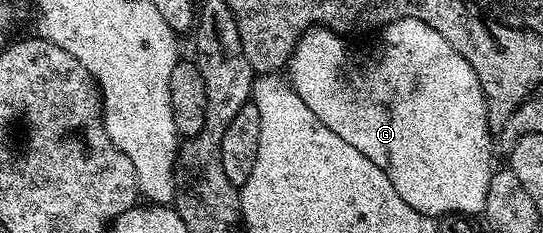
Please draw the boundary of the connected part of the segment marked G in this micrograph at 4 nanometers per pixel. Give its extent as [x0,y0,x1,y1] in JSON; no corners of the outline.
[287,19,493,217]

